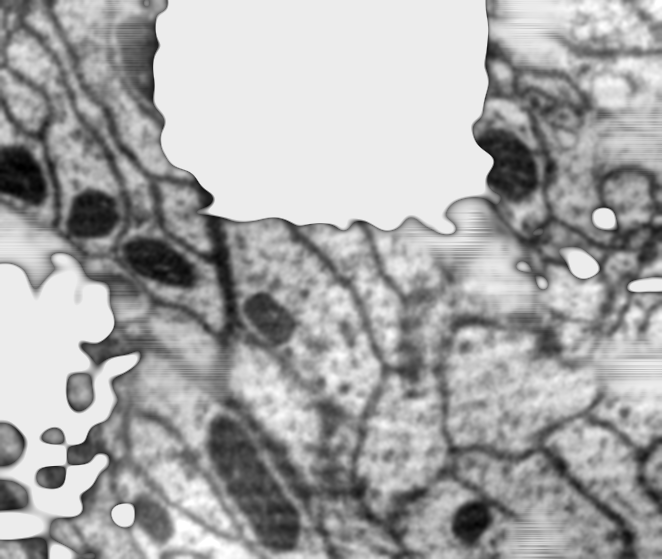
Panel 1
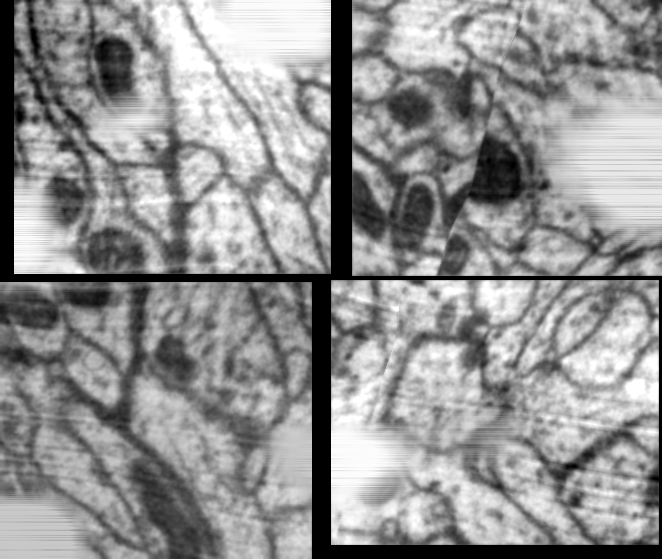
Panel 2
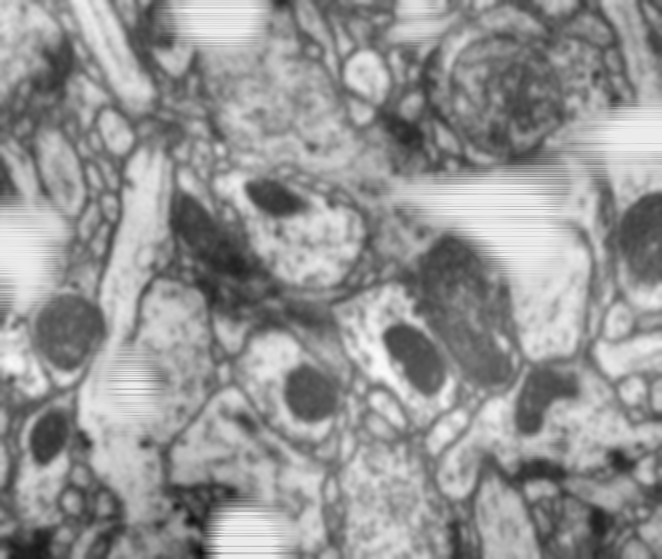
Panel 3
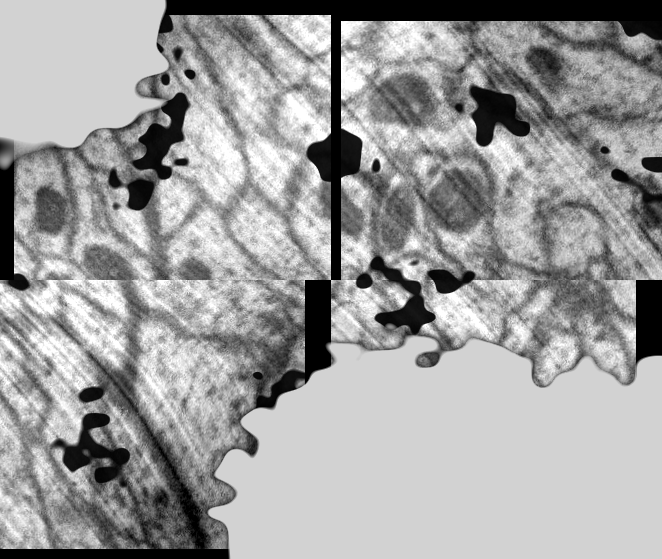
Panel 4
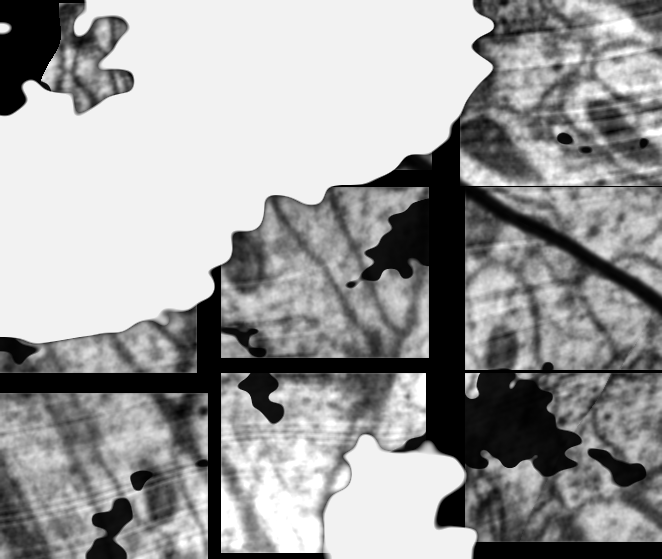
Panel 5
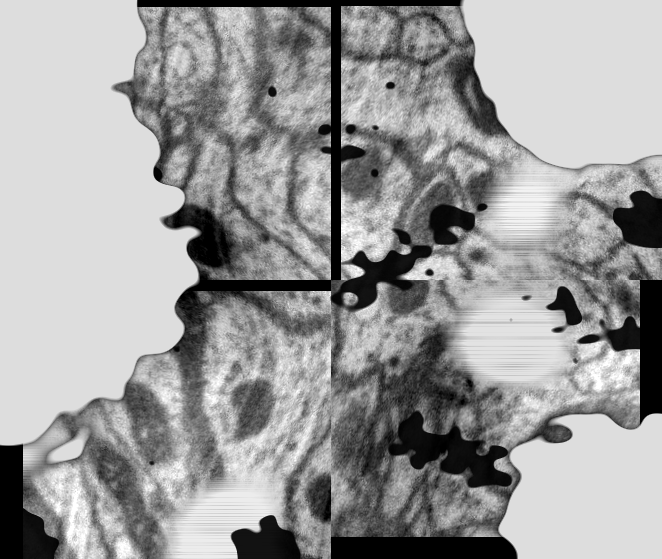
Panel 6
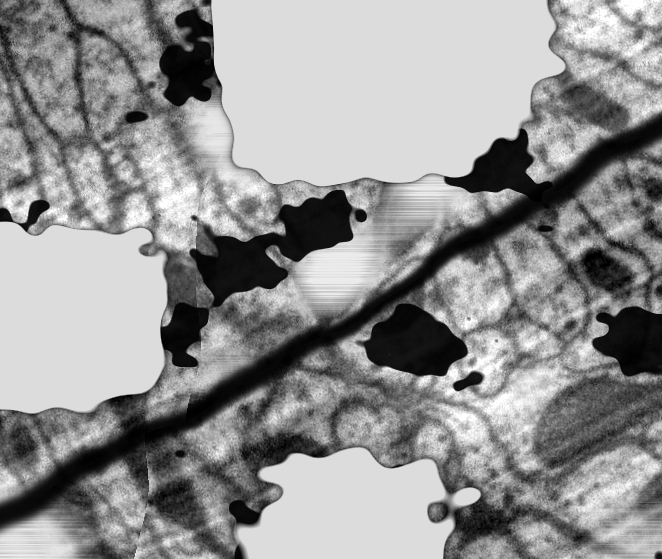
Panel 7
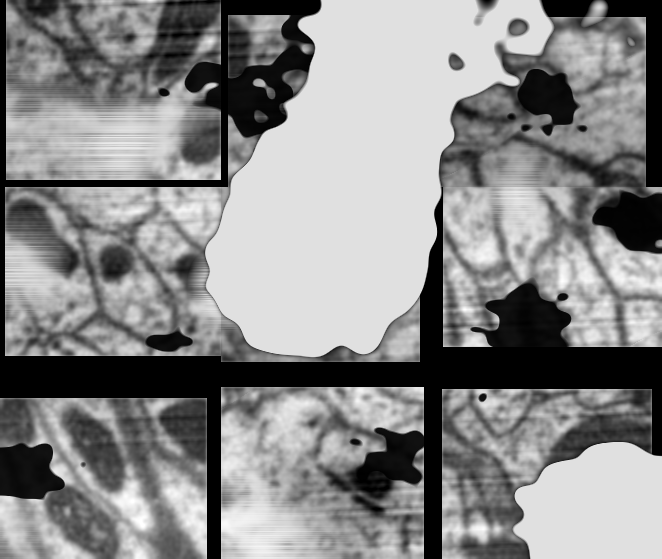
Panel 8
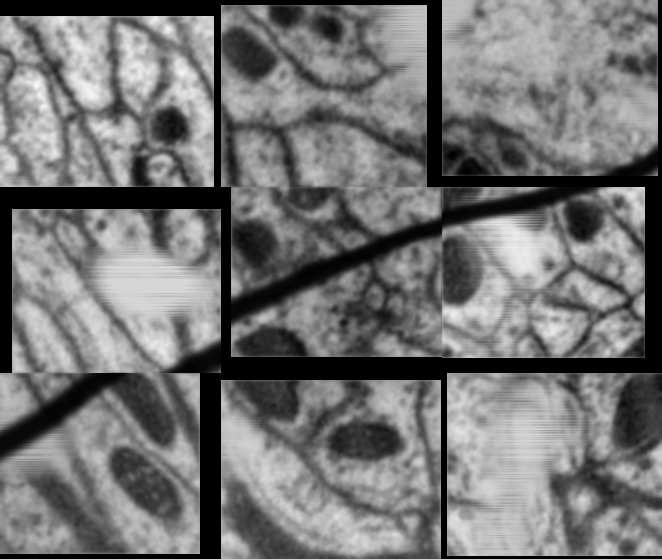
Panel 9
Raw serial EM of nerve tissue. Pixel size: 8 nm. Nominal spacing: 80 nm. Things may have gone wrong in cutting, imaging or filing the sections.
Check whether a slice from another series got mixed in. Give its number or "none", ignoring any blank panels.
3

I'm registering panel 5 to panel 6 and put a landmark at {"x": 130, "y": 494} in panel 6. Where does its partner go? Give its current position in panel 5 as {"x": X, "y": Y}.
{"x": 145, "y": 557}

